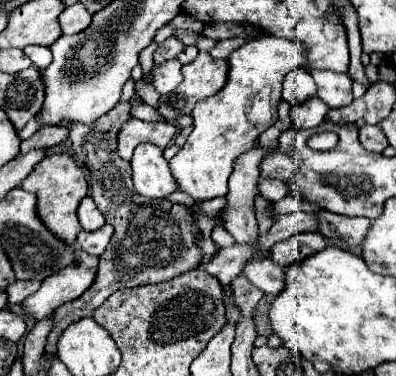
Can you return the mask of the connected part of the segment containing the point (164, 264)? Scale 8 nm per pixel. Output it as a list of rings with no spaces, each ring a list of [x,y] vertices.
[[[119,103],[113,111],[103,115],[91,129],[85,125],[69,127],[69,137],[73,141],[73,151],[77,159],[89,169],[91,179],[91,197],[95,199],[99,211],[105,217],[105,223],[115,227],[115,235],[111,237],[111,247],[99,257],[99,267],[95,275],[95,283],[75,301],[63,303],[51,315],[53,329],[47,335],[45,353],[55,355],[57,339],[69,323],[91,317],[91,313],[117,289],[137,287],[147,283],[163,283],[185,271],[191,271],[203,259],[203,251],[197,245],[199,231],[193,231],[193,215],[189,213],[189,205],[171,203],[165,199],[143,199],[131,181],[131,165],[117,155],[117,133],[125,121],[129,121],[129,103]]]

